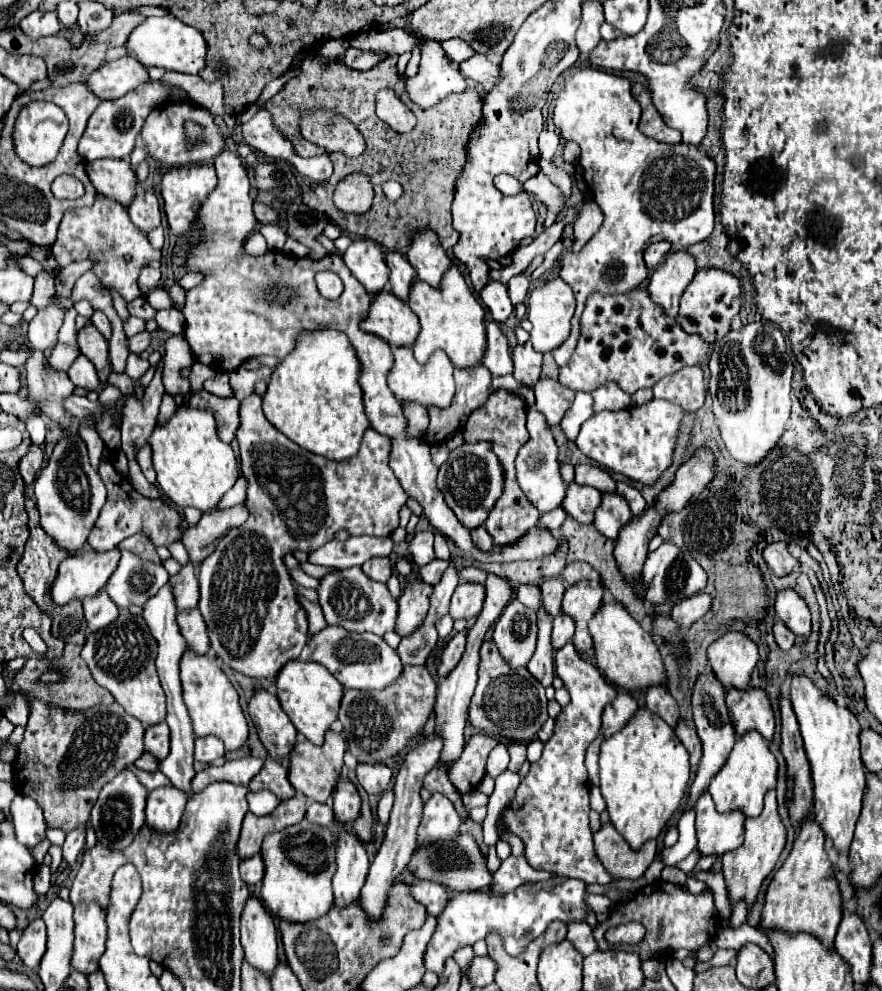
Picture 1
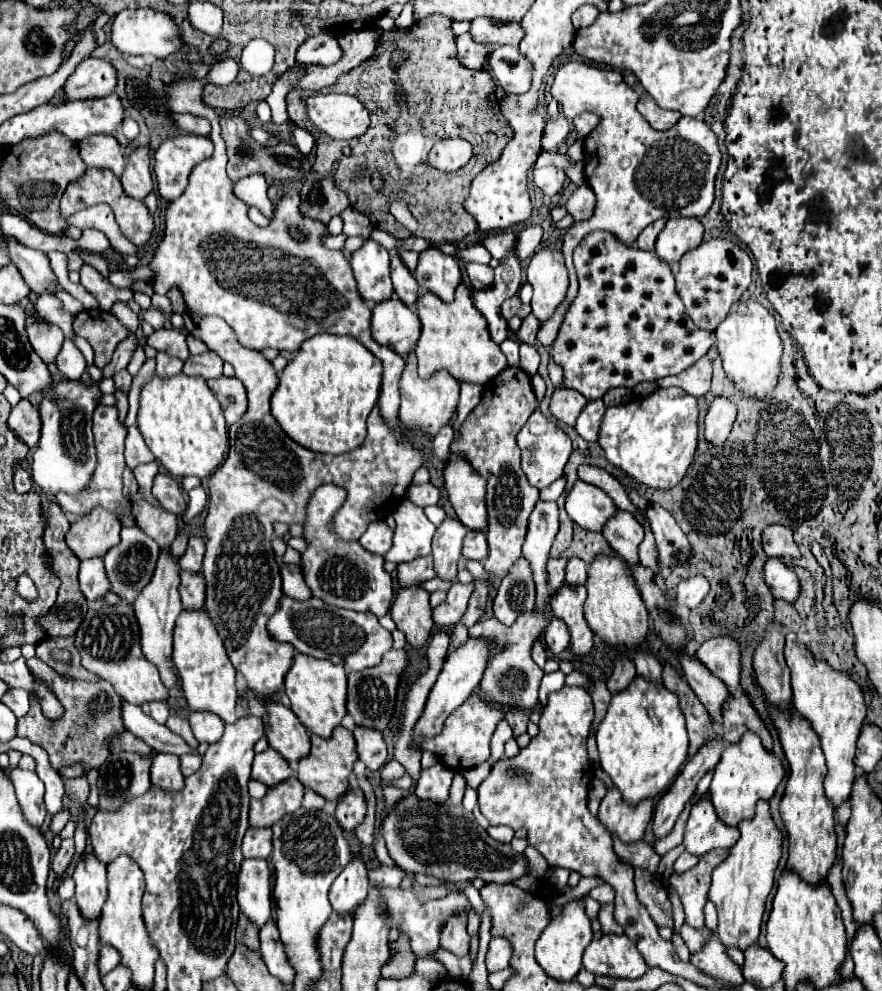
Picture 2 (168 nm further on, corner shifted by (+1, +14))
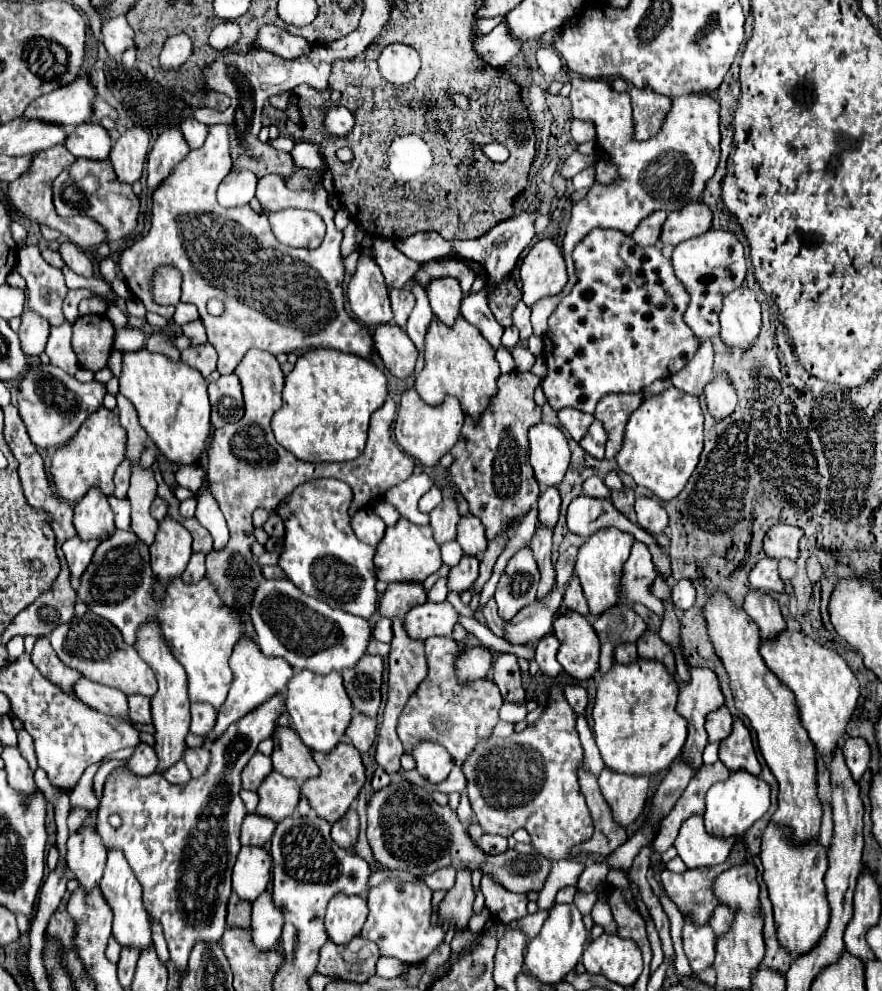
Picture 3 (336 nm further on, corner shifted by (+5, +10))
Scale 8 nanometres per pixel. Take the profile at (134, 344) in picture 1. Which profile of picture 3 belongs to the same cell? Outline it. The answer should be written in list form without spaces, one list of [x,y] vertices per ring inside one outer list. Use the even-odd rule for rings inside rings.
[[[28,357],[28,371],[18,383],[18,411],[32,443],[36,447],[52,451],[68,443],[76,435],[88,415],[100,409],[104,395],[104,385],[96,381],[80,383],[62,369],[56,369],[50,363],[42,363],[38,357]]]

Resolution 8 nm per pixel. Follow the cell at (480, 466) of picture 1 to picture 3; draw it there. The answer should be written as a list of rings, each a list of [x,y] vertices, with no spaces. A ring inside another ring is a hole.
[[[474,515],[462,517],[460,523],[458,523],[456,541],[460,543],[460,547],[462,547],[462,551],[466,555],[478,557],[488,545],[488,539],[486,539],[486,533],[484,533],[484,525],[480,523],[480,519],[474,517]]]

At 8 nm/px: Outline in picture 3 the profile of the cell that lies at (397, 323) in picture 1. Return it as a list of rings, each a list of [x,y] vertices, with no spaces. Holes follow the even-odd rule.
[[[380,325],[374,333],[374,349],[384,367],[396,379],[408,379],[414,371],[418,351],[404,329],[398,325]]]

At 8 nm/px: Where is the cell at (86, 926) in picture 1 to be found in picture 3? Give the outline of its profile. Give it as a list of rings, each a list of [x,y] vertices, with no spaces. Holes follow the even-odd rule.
[[[80,827],[68,837],[68,867],[76,873],[76,881],[80,887],[90,891],[102,879],[106,865],[106,845],[100,841],[96,827]]]

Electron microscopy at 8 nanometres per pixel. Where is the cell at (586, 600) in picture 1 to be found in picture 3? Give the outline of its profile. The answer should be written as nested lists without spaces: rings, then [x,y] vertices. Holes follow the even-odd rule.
[[[560,611],[554,621],[554,635],[560,641],[558,661],[564,671],[578,679],[592,679],[598,671],[600,641],[586,617],[574,611]]]

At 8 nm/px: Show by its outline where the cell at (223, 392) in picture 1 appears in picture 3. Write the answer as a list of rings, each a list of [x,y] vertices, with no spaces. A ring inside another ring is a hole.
[[[204,343],[204,345],[196,345],[196,347],[186,347],[182,351],[182,361],[192,365],[194,369],[198,369],[202,373],[202,377],[208,377],[216,369],[218,353],[212,343]]]

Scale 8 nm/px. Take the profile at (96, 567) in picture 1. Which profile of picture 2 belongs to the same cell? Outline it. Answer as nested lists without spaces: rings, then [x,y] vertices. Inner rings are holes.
[[[98,507],[72,523],[66,533],[66,545],[80,561],[86,561],[88,557],[104,557],[108,549],[120,543],[120,527],[122,525],[110,511]]]

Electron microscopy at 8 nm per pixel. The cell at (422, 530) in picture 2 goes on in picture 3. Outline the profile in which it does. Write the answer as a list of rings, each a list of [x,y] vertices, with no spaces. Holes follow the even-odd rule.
[[[402,517],[396,525],[386,529],[380,545],[376,545],[374,565],[376,565],[376,577],[384,583],[398,583],[398,581],[422,583],[428,575],[436,573],[442,567],[440,549],[432,537],[432,527],[414,525],[412,521]]]

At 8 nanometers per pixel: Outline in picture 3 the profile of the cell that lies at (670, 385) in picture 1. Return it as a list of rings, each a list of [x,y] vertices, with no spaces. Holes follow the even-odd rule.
[[[704,339],[704,341],[700,341],[696,357],[692,357],[692,361],[688,361],[688,365],[684,365],[684,369],[680,369],[680,373],[672,375],[670,381],[680,391],[698,397],[704,393],[704,387],[712,377],[712,363],[714,363],[712,341]]]

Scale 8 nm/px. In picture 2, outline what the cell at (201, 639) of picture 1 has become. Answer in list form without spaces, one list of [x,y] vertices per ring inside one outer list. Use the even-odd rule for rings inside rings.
[[[188,571],[180,573],[180,599],[182,599],[182,609],[186,611],[196,611],[204,605],[204,577],[194,575]]]

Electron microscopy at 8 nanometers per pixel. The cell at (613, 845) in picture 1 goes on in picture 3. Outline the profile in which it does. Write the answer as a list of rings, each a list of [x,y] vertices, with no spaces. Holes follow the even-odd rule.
[[[604,767],[598,783],[608,805],[612,807],[614,819],[624,827],[634,823],[644,809],[648,777],[628,777],[624,773],[612,773],[612,769]]]

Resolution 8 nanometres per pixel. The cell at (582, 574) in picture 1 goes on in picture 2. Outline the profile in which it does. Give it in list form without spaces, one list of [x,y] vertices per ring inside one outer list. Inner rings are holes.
[[[580,557],[570,559],[568,565],[566,565],[566,581],[568,581],[568,585],[584,585],[586,577],[588,577],[586,563],[580,561]]]

